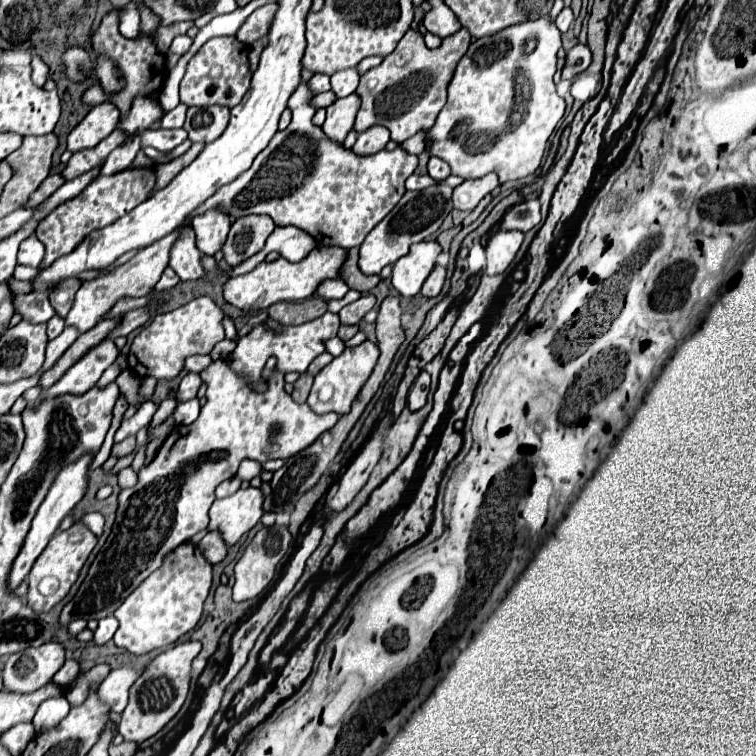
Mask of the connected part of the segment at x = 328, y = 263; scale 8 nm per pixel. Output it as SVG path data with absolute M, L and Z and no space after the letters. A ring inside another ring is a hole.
M316 246L306 258L300 262L288 262L286 258L278 258L274 262L260 262L252 272L228 278L224 284L224 298L232 306L240 310L260 310L282 300L304 300L314 294L318 282L326 278L336 278L338 270L346 258L346 250L336 246Z

